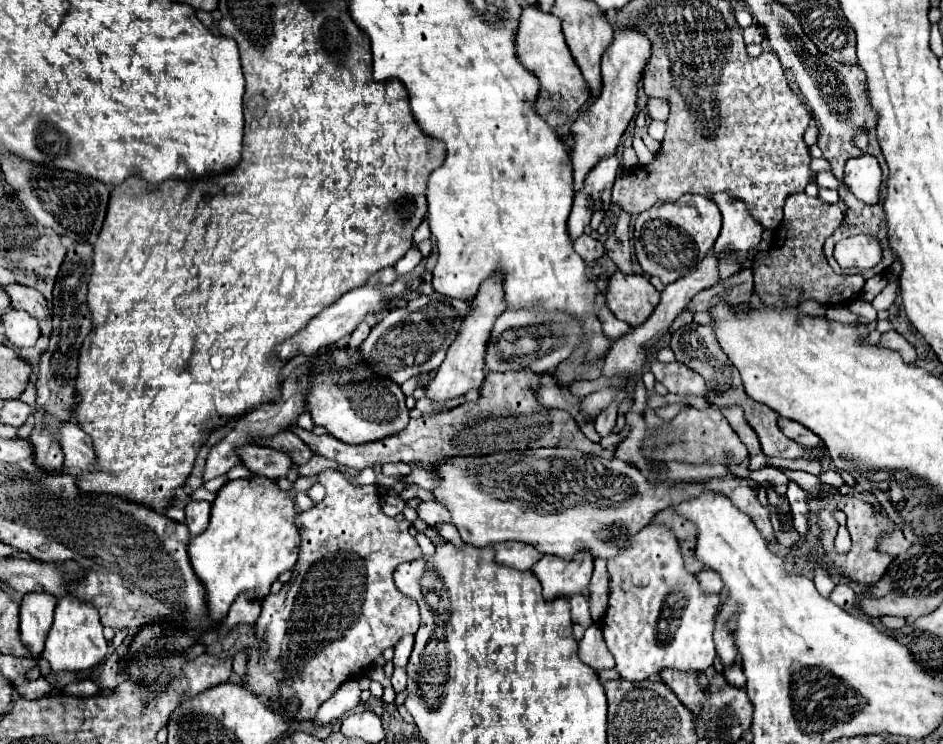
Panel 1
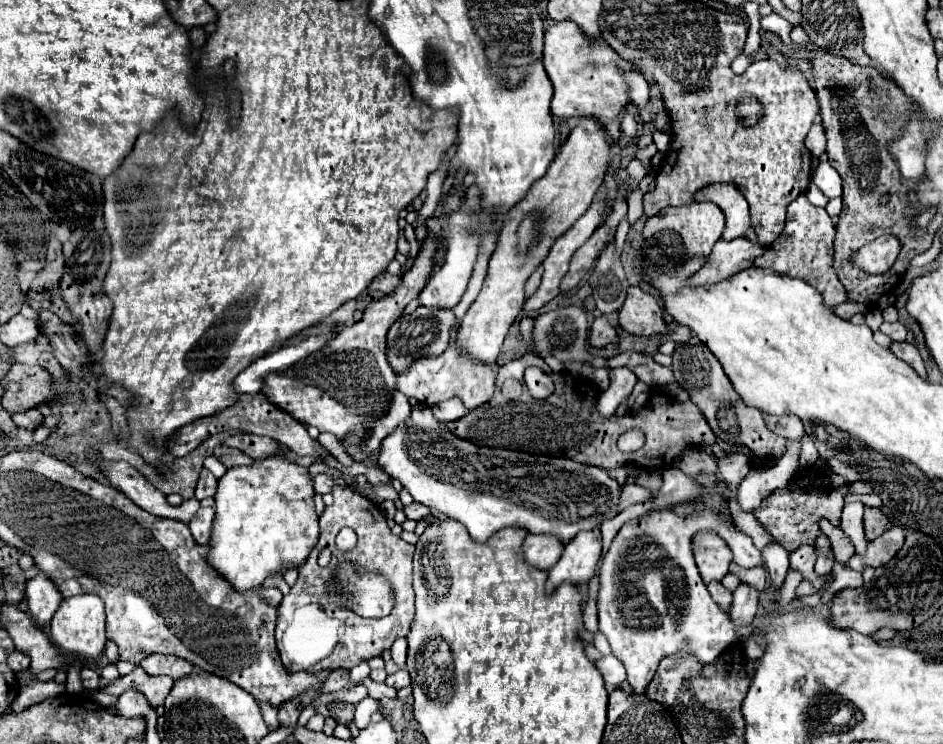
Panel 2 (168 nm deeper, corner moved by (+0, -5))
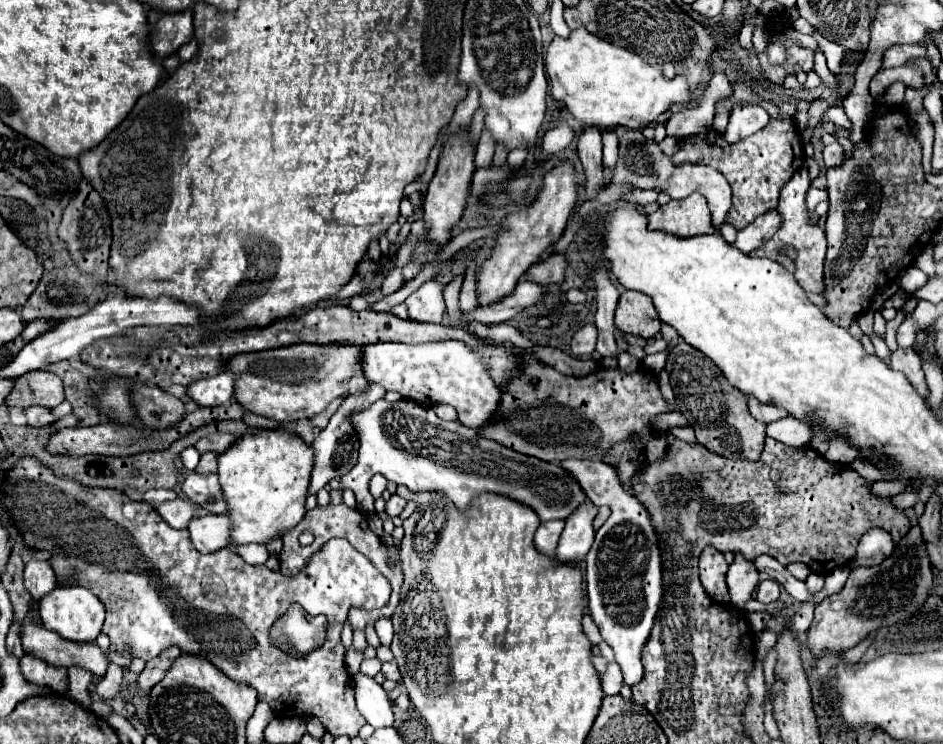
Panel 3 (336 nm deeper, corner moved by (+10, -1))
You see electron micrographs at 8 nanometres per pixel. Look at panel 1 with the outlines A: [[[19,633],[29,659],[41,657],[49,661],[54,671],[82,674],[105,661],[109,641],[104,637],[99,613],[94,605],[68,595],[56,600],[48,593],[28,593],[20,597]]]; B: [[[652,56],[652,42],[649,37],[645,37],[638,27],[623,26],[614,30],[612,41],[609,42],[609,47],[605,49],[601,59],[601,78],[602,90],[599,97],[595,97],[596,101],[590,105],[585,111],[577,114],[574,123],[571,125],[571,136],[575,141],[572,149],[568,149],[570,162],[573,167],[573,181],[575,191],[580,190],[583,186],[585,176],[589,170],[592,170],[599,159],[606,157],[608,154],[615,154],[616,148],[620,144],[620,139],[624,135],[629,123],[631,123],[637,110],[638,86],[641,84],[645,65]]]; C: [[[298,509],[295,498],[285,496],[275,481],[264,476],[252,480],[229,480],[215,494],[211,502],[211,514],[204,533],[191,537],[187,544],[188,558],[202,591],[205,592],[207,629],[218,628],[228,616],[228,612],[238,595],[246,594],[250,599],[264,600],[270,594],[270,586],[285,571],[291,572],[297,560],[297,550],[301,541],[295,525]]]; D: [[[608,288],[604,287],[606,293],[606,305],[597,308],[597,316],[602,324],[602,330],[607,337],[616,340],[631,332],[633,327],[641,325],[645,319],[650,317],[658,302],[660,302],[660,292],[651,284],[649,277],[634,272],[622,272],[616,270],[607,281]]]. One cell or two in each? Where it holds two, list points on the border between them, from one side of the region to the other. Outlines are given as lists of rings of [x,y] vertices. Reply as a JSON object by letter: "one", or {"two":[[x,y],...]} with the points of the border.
{"A":{"two":[[57,600],[53,611],[52,623],[47,632],[41,656]]},"B":"one","C":"one","D":{"two":[[606,305],[616,317],[624,320],[632,327]]}}

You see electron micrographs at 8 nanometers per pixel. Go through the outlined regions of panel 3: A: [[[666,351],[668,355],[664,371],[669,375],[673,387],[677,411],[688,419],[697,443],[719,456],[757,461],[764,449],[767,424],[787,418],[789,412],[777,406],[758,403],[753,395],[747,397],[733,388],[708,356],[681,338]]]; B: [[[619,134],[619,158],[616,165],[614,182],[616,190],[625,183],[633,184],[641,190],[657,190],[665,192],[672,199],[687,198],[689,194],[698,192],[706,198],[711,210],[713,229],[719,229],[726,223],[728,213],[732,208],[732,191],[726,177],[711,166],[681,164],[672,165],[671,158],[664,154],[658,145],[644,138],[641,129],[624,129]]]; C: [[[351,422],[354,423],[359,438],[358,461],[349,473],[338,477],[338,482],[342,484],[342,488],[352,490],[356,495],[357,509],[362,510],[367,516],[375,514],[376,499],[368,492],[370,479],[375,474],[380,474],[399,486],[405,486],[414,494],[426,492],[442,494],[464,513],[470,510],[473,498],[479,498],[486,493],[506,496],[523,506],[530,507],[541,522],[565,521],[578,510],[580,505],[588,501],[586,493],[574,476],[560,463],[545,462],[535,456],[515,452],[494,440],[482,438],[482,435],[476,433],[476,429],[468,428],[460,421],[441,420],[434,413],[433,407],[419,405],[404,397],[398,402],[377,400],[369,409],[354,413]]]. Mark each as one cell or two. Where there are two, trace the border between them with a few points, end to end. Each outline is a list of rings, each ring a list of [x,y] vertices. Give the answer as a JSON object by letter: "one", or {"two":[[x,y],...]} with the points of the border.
{"A":{"two":[[747,397],[746,404],[749,412],[766,425]]},"B":"one","C":"one"}

